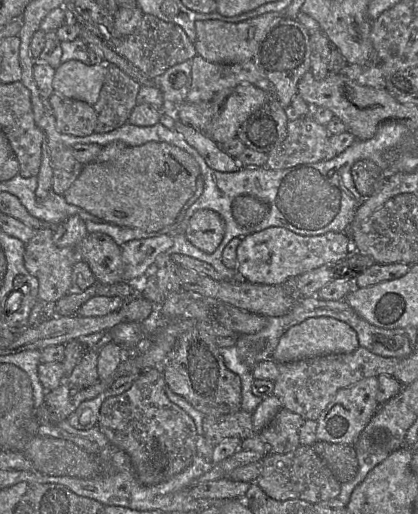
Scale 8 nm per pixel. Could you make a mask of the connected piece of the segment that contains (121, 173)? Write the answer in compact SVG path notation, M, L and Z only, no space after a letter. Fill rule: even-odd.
M147 142L140 146L127 147L107 162L84 165L81 174L65 191L63 197L68 204L75 205L104 222L144 232L155 232L176 221L181 209L194 194L199 175L199 165L184 150L166 142Z

